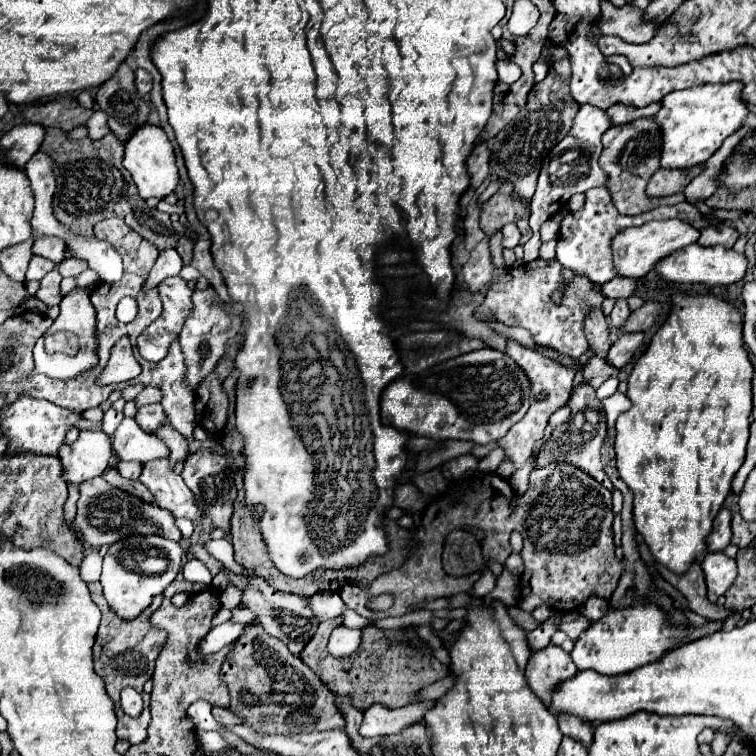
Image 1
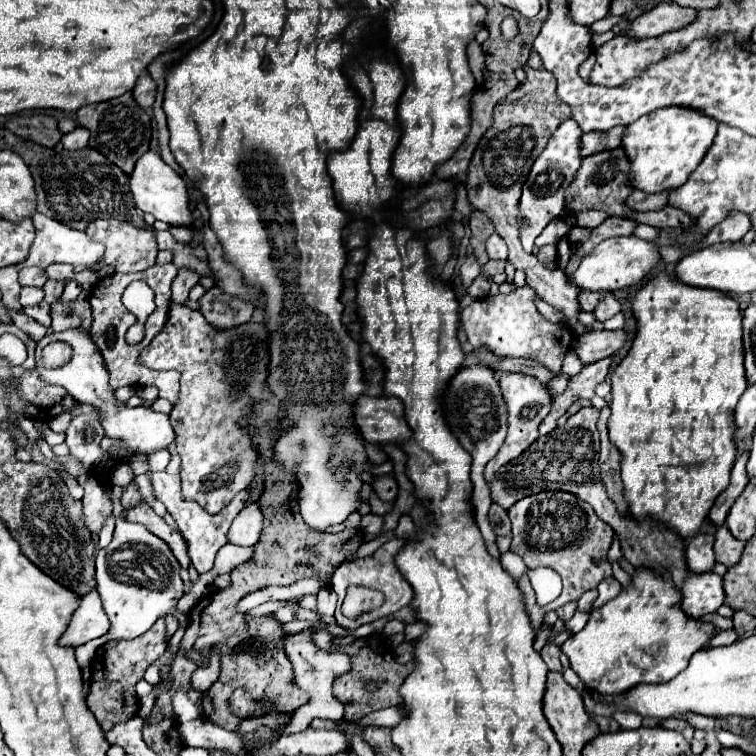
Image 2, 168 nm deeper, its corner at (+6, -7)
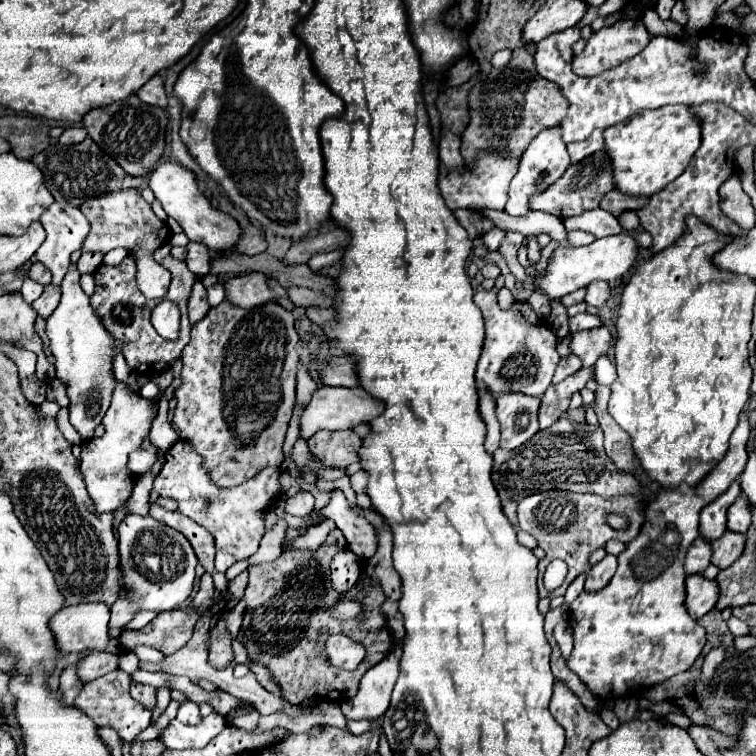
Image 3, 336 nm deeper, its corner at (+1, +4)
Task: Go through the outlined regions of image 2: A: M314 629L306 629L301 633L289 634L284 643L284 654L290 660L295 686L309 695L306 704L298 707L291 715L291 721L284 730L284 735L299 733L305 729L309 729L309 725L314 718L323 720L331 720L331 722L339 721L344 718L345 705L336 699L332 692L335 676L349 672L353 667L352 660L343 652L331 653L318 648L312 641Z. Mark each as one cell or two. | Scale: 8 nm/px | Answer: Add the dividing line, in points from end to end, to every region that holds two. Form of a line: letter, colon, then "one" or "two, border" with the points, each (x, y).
A: one

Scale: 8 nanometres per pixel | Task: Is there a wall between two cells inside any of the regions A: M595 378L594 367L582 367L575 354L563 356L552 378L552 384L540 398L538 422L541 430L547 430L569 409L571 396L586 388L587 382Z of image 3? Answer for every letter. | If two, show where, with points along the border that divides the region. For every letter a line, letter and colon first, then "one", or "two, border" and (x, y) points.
A: two, border (582, 367), (560, 381), (552, 383)

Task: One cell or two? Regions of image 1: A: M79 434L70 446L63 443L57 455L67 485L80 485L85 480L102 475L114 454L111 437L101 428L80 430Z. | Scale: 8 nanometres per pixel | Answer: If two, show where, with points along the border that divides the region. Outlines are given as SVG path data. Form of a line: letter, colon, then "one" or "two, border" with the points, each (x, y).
A: one

